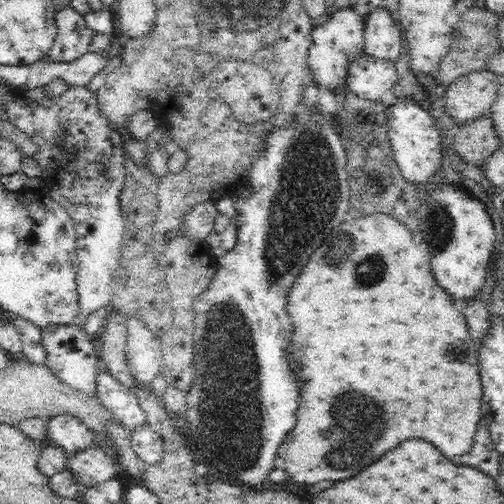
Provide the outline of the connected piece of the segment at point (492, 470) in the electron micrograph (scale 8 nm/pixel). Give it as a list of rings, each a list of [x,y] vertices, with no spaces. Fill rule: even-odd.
[[[480,424],[476,430],[474,446],[468,454],[460,458],[462,464],[470,464],[474,468],[480,468],[482,472],[490,474],[492,478],[498,478],[502,472],[502,455],[495,451],[490,438],[490,428],[486,424]]]

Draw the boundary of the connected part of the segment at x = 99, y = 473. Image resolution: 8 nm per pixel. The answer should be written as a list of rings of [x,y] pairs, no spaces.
[[[96,445],[69,459],[68,470],[75,476],[79,486],[85,486],[88,490],[111,482],[118,473],[115,459]]]

